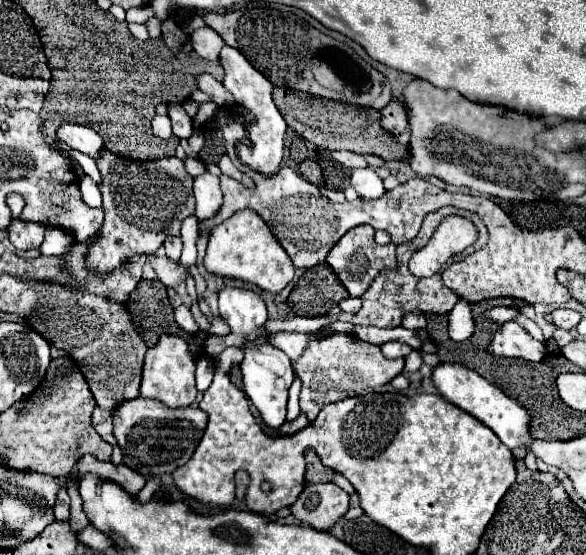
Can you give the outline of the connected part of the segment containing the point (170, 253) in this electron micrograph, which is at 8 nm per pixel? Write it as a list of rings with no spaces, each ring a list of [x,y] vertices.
[[[168,236],[164,243],[166,256],[172,261],[176,262],[179,260],[183,243],[181,237]]]

